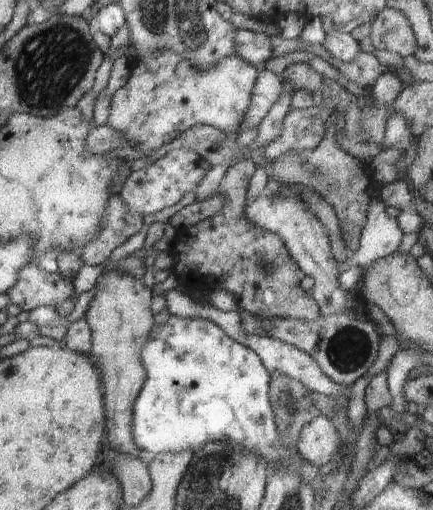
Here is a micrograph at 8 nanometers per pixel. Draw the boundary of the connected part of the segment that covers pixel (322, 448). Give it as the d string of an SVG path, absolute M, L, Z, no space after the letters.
M319 415L305 423L295 448L303 463L317 468L327 464L341 446L337 429L329 418Z

